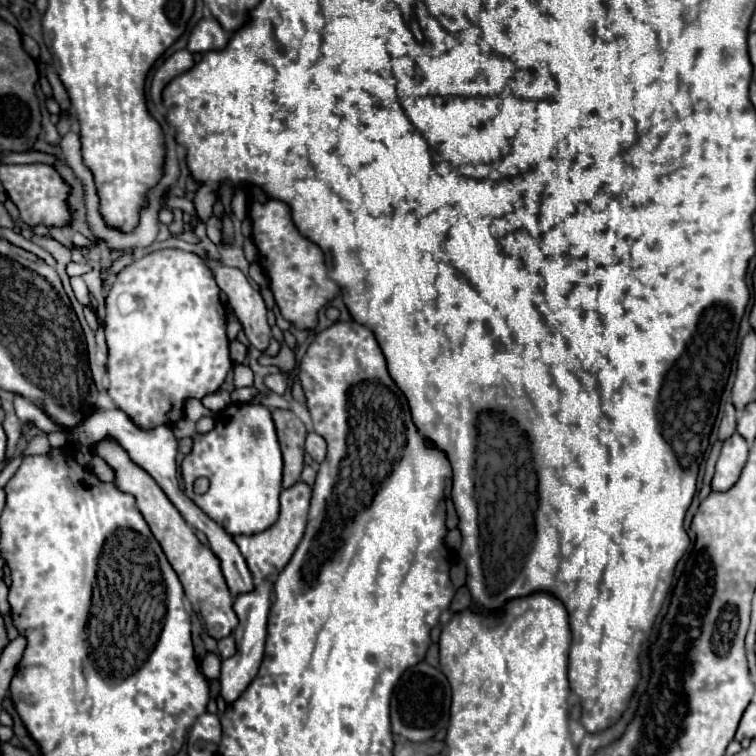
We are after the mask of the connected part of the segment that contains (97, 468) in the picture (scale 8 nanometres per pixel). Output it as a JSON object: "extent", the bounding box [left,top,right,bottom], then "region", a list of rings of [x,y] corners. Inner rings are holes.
{"extent":[90,455,116,481],"region":[[[94,455],[92,463],[90,463],[90,469],[92,469],[102,481],[114,481],[114,479],[116,479],[114,469],[112,469],[102,457],[98,457],[98,455]]]}

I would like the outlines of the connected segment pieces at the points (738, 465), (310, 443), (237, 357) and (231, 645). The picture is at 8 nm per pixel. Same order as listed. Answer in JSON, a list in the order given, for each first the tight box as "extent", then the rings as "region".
[{"extent":[712,433,748,491],"region":[[[734,433],[722,445],[722,453],[716,463],[716,473],[712,479],[712,491],[728,491],[740,477],[740,471],[748,459],[748,441]]]},{"extent":[306,433,326,463],"region":[[[308,433],[308,437],[306,437],[306,453],[316,463],[322,463],[324,457],[326,457],[326,441],[318,433]]]},{"extent":[230,339,246,363],"region":[[[234,339],[232,343],[230,343],[230,357],[234,359],[234,363],[244,363],[244,359],[246,359],[246,345],[242,345],[238,339]]]},{"extent":[218,637,236,659],"region":[[[226,637],[226,639],[220,639],[218,641],[218,651],[220,651],[220,657],[222,659],[228,659],[236,653],[236,643],[234,643],[234,637]]]}]

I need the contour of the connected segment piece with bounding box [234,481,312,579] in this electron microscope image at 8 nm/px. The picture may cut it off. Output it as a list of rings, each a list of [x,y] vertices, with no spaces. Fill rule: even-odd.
[[[298,481],[296,485],[282,491],[282,495],[280,495],[280,517],[270,529],[256,533],[256,535],[250,535],[250,537],[246,537],[246,535],[234,537],[236,545],[240,547],[246,563],[248,563],[250,573],[256,579],[274,579],[284,569],[284,565],[290,561],[290,557],[296,551],[296,547],[304,535],[304,529],[306,529],[306,515],[308,515],[310,497],[312,497],[312,487],[306,485],[304,481]]]

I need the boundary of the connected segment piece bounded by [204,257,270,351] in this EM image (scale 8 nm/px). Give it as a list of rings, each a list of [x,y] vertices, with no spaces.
[[[204,259],[206,265],[210,267],[218,287],[226,293],[228,303],[232,305],[238,321],[242,323],[246,337],[250,343],[264,351],[270,341],[270,325],[266,317],[266,303],[262,301],[262,295],[258,289],[254,289],[246,275],[240,269],[226,267],[218,259]]]

